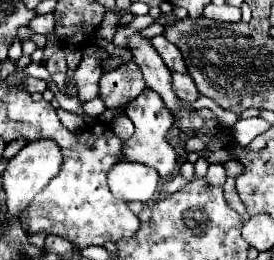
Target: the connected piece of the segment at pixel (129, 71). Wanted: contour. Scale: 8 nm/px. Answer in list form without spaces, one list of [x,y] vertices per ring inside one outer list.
[[[123,63],[117,69],[103,73],[99,81],[99,97],[107,109],[127,107],[143,89],[145,81],[135,63]]]

